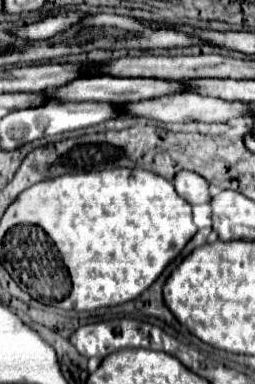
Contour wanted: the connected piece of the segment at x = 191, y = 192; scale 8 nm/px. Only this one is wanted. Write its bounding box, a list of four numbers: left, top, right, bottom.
[175,170,211,206]

